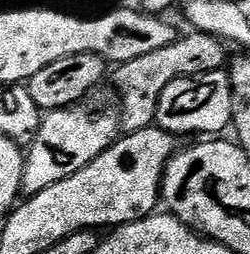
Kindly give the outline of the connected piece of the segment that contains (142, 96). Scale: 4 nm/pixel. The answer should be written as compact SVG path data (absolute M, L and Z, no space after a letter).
M191 29L190 34L175 37L172 44L160 48L160 52L148 52L148 56L136 56L136 60L128 60L113 71L112 82L118 89L118 98L122 101L120 109L120 126L126 134L135 134L155 125L158 116L160 96L168 84L177 78L195 78L208 72L216 72L227 65L228 58L222 55L224 43L221 38Z

